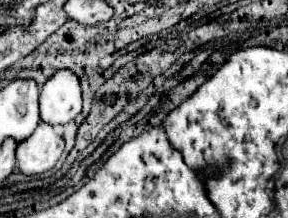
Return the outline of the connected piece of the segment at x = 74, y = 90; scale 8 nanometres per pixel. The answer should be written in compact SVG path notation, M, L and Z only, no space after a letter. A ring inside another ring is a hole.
M71 69L57 71L41 89L41 119L51 125L65 125L81 113L81 83Z

